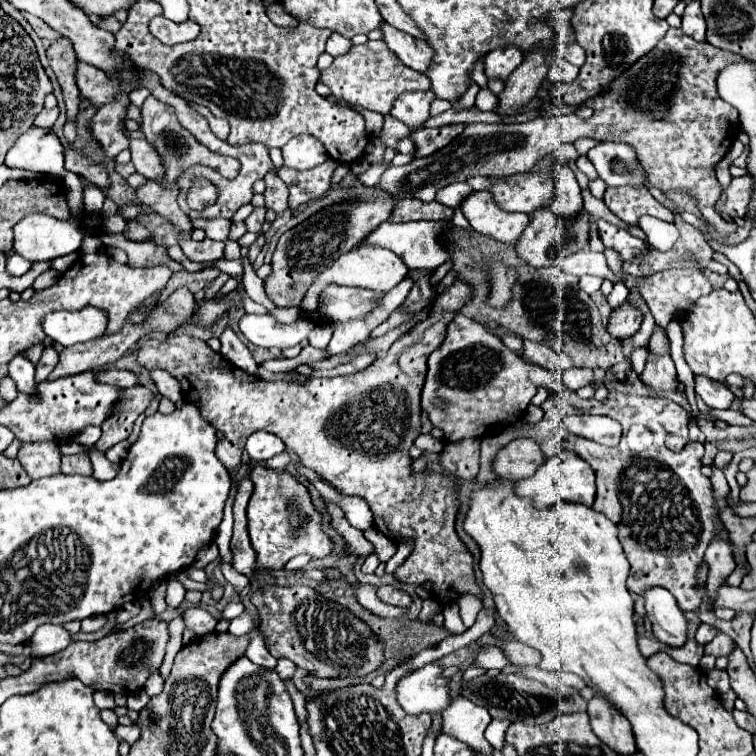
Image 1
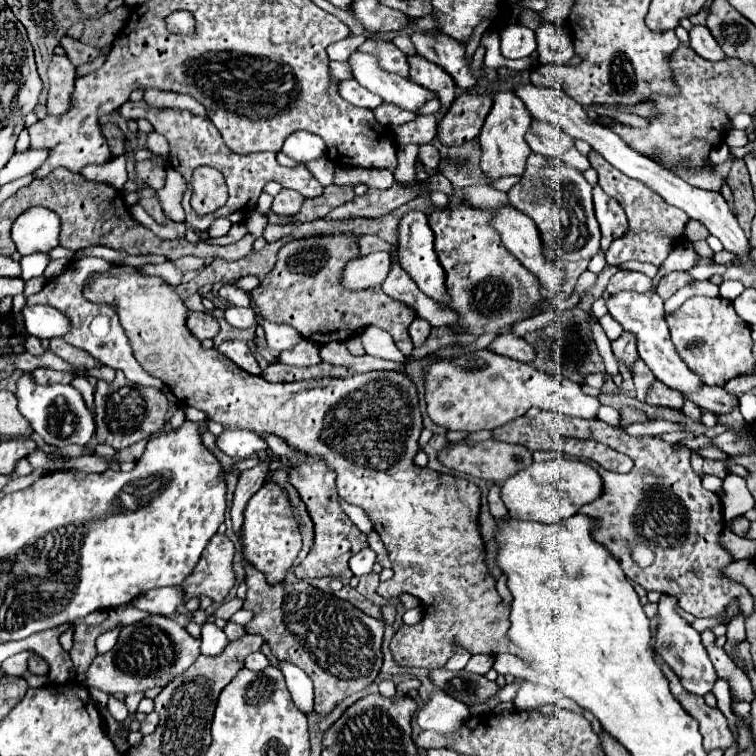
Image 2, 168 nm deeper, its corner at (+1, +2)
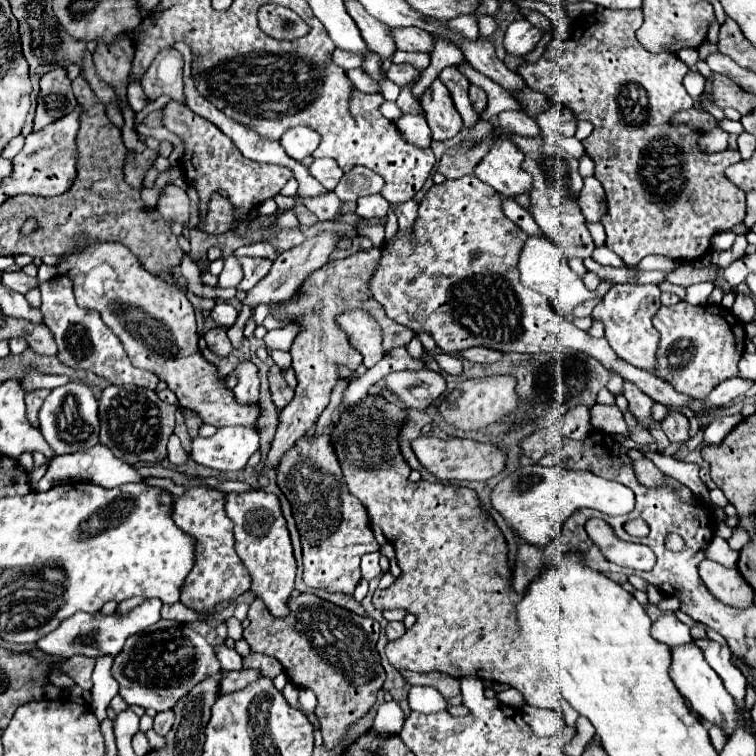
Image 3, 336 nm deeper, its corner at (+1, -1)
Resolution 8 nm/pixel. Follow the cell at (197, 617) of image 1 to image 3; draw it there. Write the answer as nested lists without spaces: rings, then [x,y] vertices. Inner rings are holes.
[[[219,647],[217,655],[219,655],[223,671],[241,671],[243,669],[243,659],[241,659],[241,655],[235,649]]]

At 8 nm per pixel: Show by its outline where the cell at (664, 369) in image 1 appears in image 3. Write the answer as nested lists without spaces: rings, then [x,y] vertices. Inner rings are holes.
[[[671,411],[671,415],[661,423],[667,439],[671,443],[685,443],[689,441],[689,421],[677,413],[677,411]]]

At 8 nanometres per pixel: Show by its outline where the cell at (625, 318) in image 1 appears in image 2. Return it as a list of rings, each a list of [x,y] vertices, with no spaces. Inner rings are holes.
[[[623,332],[617,340],[611,342],[613,354],[617,360],[625,362],[627,366],[631,366],[637,360],[637,352],[635,352],[635,334],[633,332]]]

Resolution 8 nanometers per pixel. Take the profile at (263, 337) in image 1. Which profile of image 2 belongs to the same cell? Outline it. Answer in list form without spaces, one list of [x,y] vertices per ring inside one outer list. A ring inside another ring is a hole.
[[[227,308],[225,310],[225,320],[235,326],[235,328],[257,328],[259,320],[257,314],[251,308]]]

